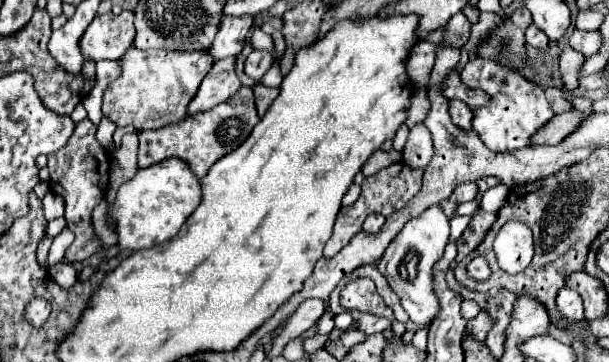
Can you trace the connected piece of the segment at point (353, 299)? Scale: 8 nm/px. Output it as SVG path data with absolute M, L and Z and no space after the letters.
M361 277L357 281L351 281L349 285L345 285L341 289L341 307L361 309L361 311L367 311L367 313L383 315L391 321L391 327L395 329L395 335L405 333L405 323L401 323L393 317L393 311L385 305L383 297L377 293L375 283L369 277Z

